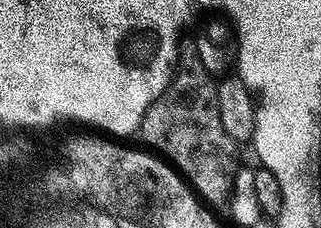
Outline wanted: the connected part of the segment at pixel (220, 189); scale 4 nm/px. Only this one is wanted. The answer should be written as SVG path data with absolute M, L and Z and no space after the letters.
M196 54L180 56L172 81L147 109L139 135L185 176L189 186L210 208L218 209L230 202L239 170L239 147L227 137L219 121L217 83Z

